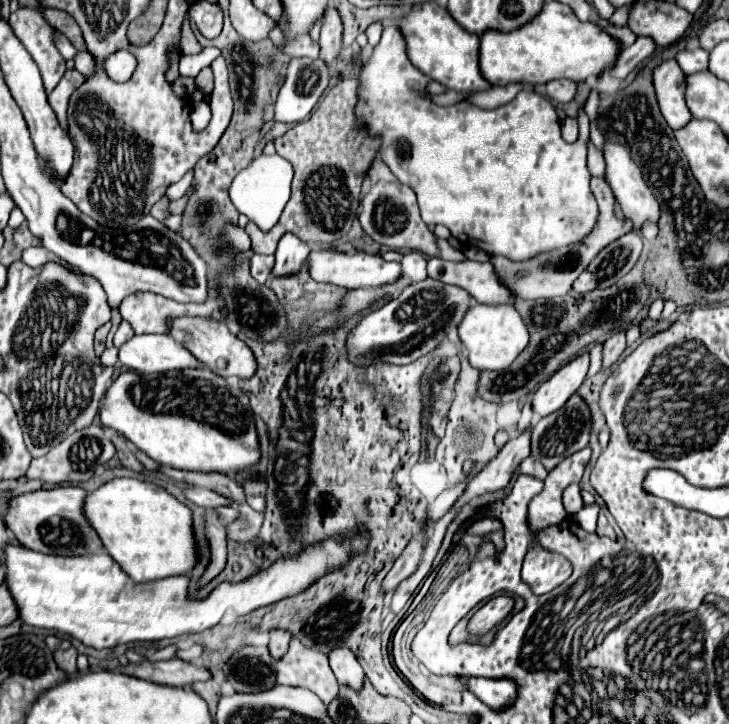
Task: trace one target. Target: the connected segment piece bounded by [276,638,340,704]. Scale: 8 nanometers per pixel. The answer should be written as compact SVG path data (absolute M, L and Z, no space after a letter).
M292 638L290 650L278 660L278 684L310 688L324 704L330 704L340 690L340 684L328 664L328 656L314 652Z

